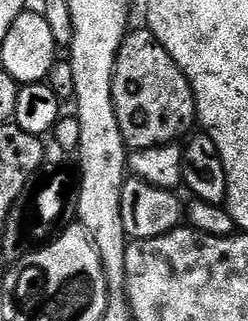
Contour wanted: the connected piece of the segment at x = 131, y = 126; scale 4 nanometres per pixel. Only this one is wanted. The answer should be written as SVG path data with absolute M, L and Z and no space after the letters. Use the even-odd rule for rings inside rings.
M147 27L133 28L120 44L112 75L112 99L118 126L132 151L171 145L191 121L197 120L196 100L186 75Z

